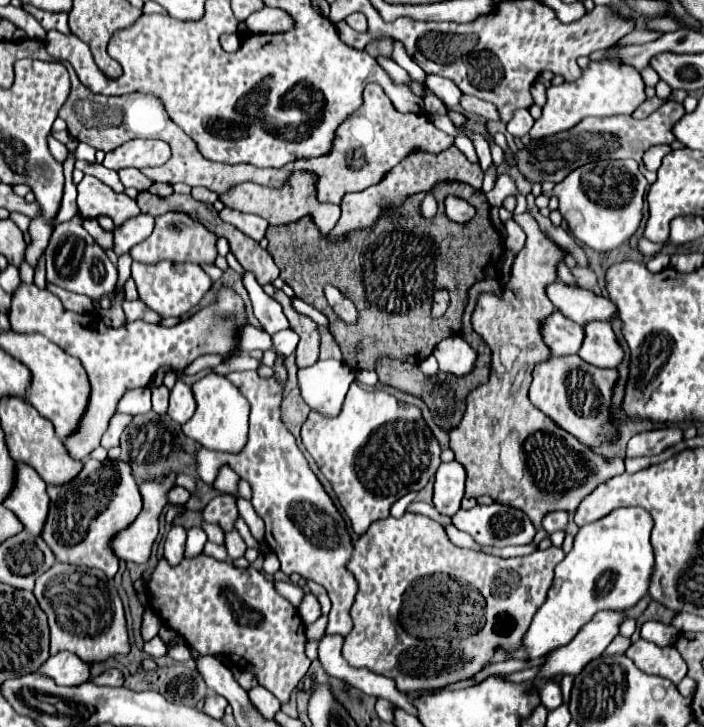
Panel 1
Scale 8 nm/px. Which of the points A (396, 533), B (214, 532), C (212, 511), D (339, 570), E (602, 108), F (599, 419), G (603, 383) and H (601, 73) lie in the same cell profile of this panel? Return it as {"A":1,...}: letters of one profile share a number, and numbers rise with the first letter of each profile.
{"A":1,"B":2,"C":3,"D":4,"E":5,"F":6,"G":6,"H":5}

